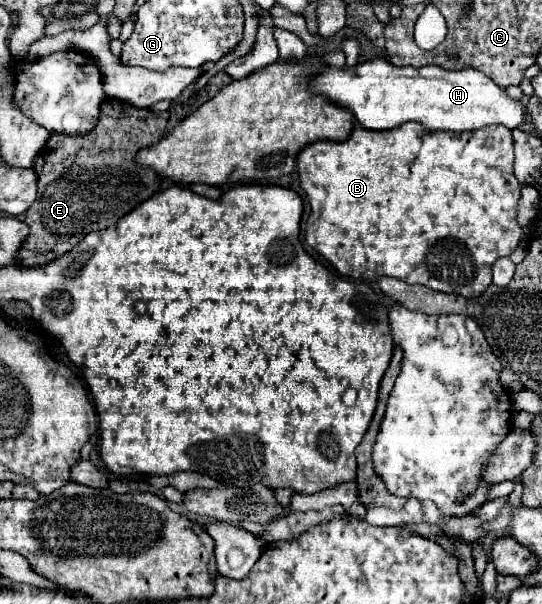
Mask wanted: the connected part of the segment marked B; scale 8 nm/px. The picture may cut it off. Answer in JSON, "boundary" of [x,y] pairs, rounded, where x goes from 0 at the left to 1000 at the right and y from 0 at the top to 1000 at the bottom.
{"boundary":[[[657,205],[646,219],[646,225],[631,235],[613,232],[587,232],[568,242],[561,242],[546,258],[546,278],[554,291],[554,308],[568,325],[572,334],[572,358],[565,368],[565,404],[579,411],[587,421],[594,421],[627,454],[668,464],[668,450],[690,447],[694,457],[727,457],[734,464],[745,464],[753,470],[779,470],[808,483],[830,483],[849,487],[860,493],[886,490],[908,467],[904,447],[908,434],[923,424],[941,424],[945,414],[956,407],[963,394],[963,377],[952,368],[952,338],[959,328],[959,301],[952,298],[945,275],[923,275],[923,272],[945,272],[948,268],[948,235],[945,219],[934,209],[900,209],[886,212],[863,222],[790,222],[786,215],[775,215],[775,209],[734,209],[731,215],[686,217],[672,215],[664,205]]]}

